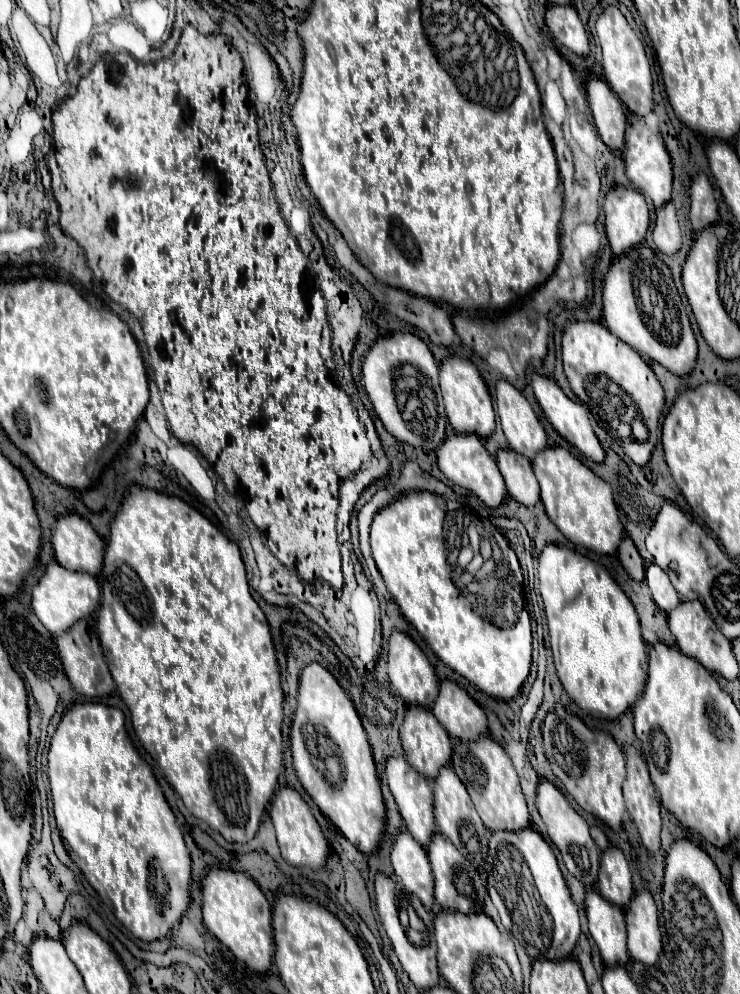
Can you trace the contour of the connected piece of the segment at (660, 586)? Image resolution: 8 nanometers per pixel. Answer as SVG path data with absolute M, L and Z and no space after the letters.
M654 562L648 564L646 568L646 584L652 592L652 600L656 602L656 606L664 612L672 610L676 604L680 604L680 596L674 590L674 586L670 584L668 576L664 576L666 572L662 568L658 568Z

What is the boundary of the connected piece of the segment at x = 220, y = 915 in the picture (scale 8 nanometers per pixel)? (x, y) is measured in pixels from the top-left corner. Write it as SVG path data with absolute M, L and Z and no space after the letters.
M212 868L202 882L202 898L204 924L210 934L228 946L230 952L252 972L268 972L274 956L274 936L270 926L272 908L256 882L242 872Z

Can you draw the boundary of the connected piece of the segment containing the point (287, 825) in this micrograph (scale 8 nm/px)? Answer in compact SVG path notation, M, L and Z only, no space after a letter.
M282 786L276 790L274 798L272 798L272 806L270 806L270 818L274 822L276 828L276 838L278 838L278 846L282 852L282 858L296 868L312 868L312 870L320 870L324 868L328 856L330 856L330 846L322 834L320 824L316 822L316 818L312 816L308 804L302 800L302 796L290 788L290 786Z

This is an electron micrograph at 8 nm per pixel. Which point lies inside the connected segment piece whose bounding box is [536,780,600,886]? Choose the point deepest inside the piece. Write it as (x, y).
(568, 830)

